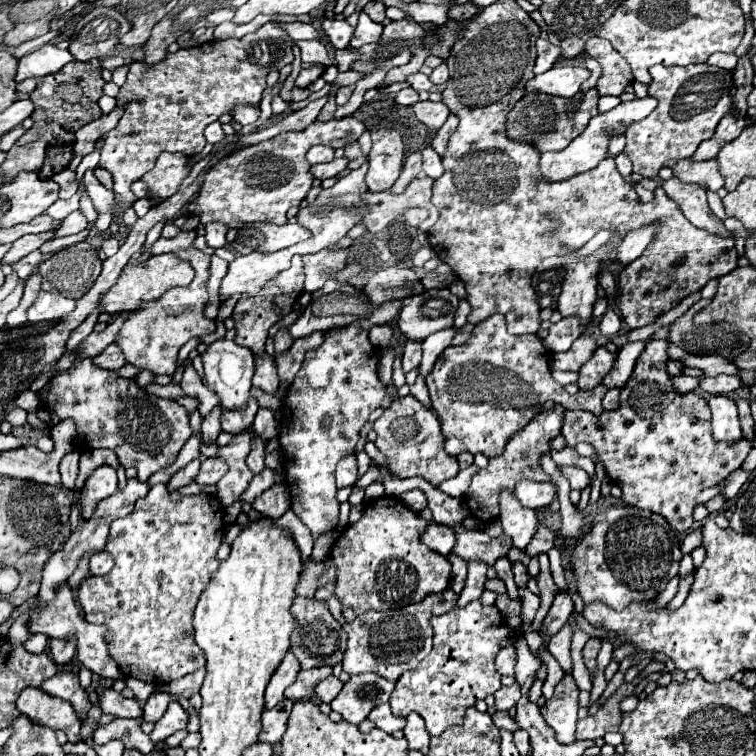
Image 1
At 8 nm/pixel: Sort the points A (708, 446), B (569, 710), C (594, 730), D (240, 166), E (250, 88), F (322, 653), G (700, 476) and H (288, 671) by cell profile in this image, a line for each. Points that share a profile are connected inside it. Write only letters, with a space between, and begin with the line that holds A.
A G
B
C
D
E
F
H

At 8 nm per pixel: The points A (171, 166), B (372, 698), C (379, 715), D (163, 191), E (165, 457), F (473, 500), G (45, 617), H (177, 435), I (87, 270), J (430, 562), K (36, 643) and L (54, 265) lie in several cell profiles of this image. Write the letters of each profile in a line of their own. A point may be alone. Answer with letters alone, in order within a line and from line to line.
A D
B
C
E H
F
G
I L
J
K

